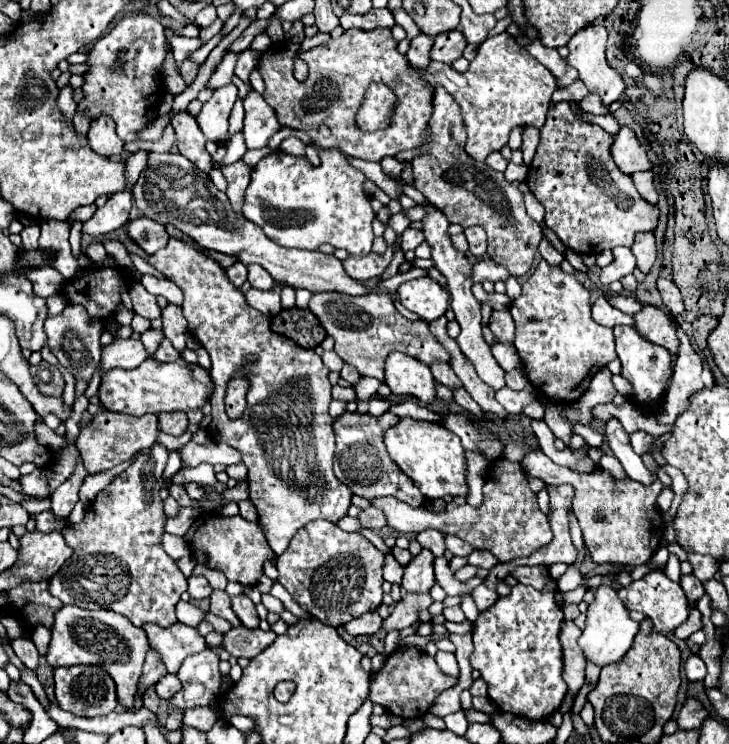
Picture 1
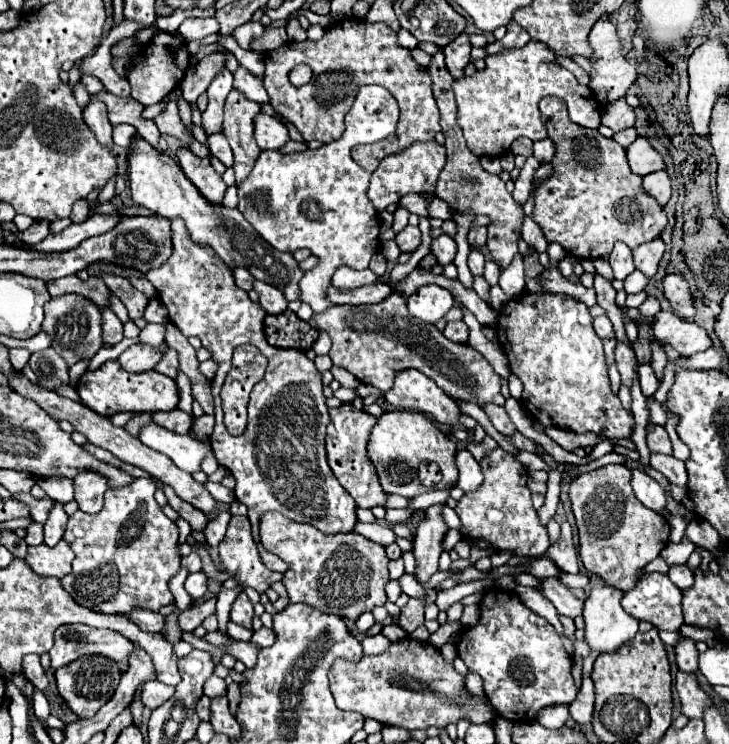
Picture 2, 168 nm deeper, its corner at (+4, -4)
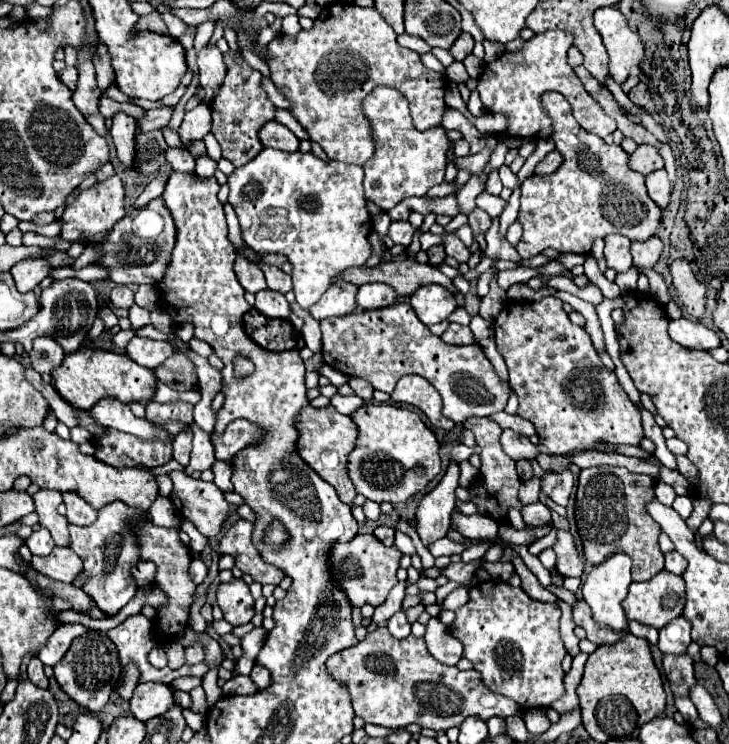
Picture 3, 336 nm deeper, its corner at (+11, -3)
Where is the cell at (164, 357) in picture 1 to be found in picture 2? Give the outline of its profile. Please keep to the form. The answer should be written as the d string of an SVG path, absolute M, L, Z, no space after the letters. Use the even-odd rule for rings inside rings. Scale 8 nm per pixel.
M166 347L166 349L164 349L164 355L162 355L160 363L154 367L154 371L164 373L164 375L176 379L176 369L178 369L178 355L176 355L174 349Z

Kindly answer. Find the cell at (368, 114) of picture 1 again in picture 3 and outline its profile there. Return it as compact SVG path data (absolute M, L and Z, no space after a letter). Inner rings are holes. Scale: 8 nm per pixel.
M263 148L249 164L235 168L229 176L229 204L235 208L243 240L257 254L283 254L293 266L293 286L297 304L309 310L329 288L331 278L351 266L363 266L371 256L371 216L363 196L363 168L343 162L323 162L313 152L281 152Z

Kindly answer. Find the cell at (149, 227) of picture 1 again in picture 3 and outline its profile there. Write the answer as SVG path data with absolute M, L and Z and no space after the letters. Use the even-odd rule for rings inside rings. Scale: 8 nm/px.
M161 198L161 216L165 220L165 228L157 238L135 236L131 230L131 222L133 222L135 214L129 214L123 220L119 220L117 228L113 228L113 232L109 234L109 240L105 240L105 244L99 244L99 248L103 250L103 258L99 262L109 270L109 280L113 280L117 284L151 284L151 286L163 282L165 270L171 262L171 252L175 248L175 236L177 236L175 222L173 222L163 198Z

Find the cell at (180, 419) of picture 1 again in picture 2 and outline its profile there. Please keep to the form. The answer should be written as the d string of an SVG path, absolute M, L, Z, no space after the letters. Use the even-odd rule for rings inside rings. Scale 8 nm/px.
M172 409L168 413L154 413L152 421L156 425L170 429L174 433L180 433L180 435L186 435L190 431L190 425L192 425L192 417L180 409Z

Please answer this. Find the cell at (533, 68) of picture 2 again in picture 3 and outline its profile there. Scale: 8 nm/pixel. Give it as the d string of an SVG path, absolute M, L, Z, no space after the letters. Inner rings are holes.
M547 30L531 38L521 52L505 52L493 62L493 72L487 68L481 74L481 102L491 114L503 112L509 118L509 128L503 136L517 138L549 138L553 134L551 118L541 106L541 96L549 90L563 94L573 106L575 120L591 134L605 138L617 130L617 124L607 116L601 104L585 90L573 68L567 64L567 50L573 46L573 34L565 30Z

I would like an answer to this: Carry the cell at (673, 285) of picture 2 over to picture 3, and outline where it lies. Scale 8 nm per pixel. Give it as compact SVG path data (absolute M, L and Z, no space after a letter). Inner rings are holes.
M675 260L669 266L673 276L673 288L677 292L677 300L685 312L693 318L701 318L705 314L705 298L707 298L707 284L703 284L691 270L687 260Z

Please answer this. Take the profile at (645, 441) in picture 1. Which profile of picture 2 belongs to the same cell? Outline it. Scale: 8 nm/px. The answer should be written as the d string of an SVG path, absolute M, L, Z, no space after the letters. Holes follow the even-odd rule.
M654 423L646 425L646 445L652 453L672 453L672 445L666 429Z

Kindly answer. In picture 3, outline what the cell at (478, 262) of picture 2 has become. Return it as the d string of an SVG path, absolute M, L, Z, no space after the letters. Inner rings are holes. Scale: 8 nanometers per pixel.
M447 232L447 234L445 234L443 246L445 246L445 254L447 254L447 256L453 256L453 258L459 260L459 262L467 262L469 256L471 256L469 248L465 248L463 242L461 242L453 232Z

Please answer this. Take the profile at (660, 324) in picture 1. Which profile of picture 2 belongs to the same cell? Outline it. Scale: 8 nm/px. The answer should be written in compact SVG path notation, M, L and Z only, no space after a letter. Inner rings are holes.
M660 311L650 329L656 341L672 345L672 349L676 349L680 355L694 355L698 351L706 351L712 345L710 337L700 325L692 321L682 321L668 311Z

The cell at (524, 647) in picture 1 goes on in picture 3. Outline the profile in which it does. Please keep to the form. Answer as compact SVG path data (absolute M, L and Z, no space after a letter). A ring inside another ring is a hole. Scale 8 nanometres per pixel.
M487 580L469 590L469 602L457 608L457 616L451 624L451 634L465 646L463 656L475 664L475 670L481 672L485 686L491 692L513 698L523 710L527 708L547 708L557 698L563 696L563 676L561 660L567 654L563 640L559 636L559 618L561 610L557 604L545 604L529 598L523 588L513 588L509 582Z

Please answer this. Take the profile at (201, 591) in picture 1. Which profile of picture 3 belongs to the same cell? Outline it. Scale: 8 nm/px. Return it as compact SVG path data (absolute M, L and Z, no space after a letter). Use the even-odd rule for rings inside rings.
M193 558L191 566L189 566L189 574L195 584L201 584L205 580L205 562L201 558Z

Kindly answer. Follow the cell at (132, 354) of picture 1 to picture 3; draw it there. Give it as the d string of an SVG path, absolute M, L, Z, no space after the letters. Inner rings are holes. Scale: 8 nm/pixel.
M135 336L129 346L127 346L127 354L131 360L135 360L137 364L155 370L157 366L161 366L171 354L175 354L175 348L169 342L159 342L159 340L151 340L151 338L139 338Z

